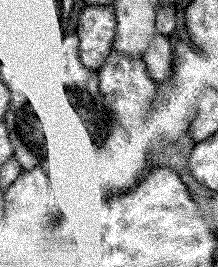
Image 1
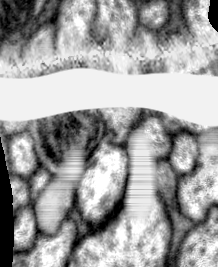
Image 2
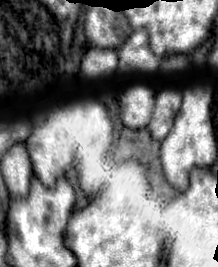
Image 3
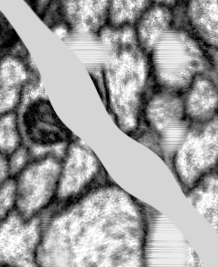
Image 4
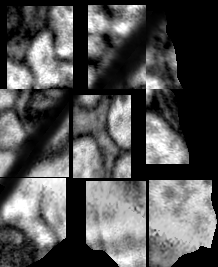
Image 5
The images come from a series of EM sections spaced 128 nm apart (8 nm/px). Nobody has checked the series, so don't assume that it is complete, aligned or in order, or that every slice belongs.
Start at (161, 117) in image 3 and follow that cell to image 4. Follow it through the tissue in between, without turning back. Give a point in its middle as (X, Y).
(204, 99)

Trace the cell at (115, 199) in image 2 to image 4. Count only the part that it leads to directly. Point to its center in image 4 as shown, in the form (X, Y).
(84, 163)

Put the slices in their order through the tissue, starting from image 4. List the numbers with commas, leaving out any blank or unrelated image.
4, 5, 1, 2, 3

